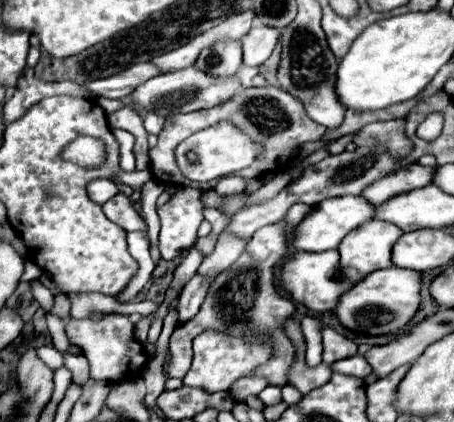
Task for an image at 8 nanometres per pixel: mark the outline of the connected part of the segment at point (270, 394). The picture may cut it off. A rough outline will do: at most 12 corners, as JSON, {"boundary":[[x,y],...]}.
{"boundary":[[267,386],[259,400],[267,406],[281,402],[281,388]]}

